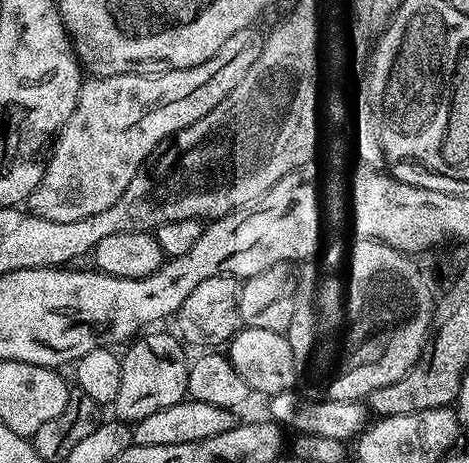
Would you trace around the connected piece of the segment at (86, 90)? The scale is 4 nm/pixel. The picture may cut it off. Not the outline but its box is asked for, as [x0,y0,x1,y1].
[28,28,263,224]

